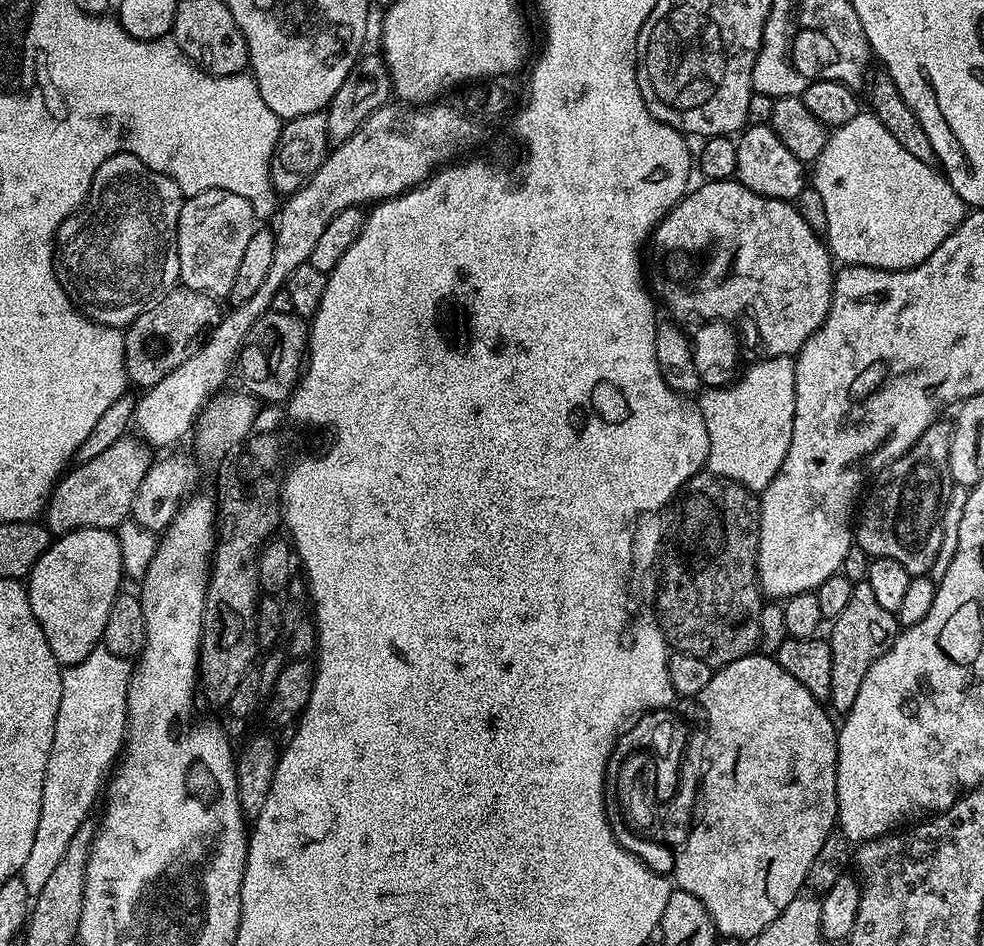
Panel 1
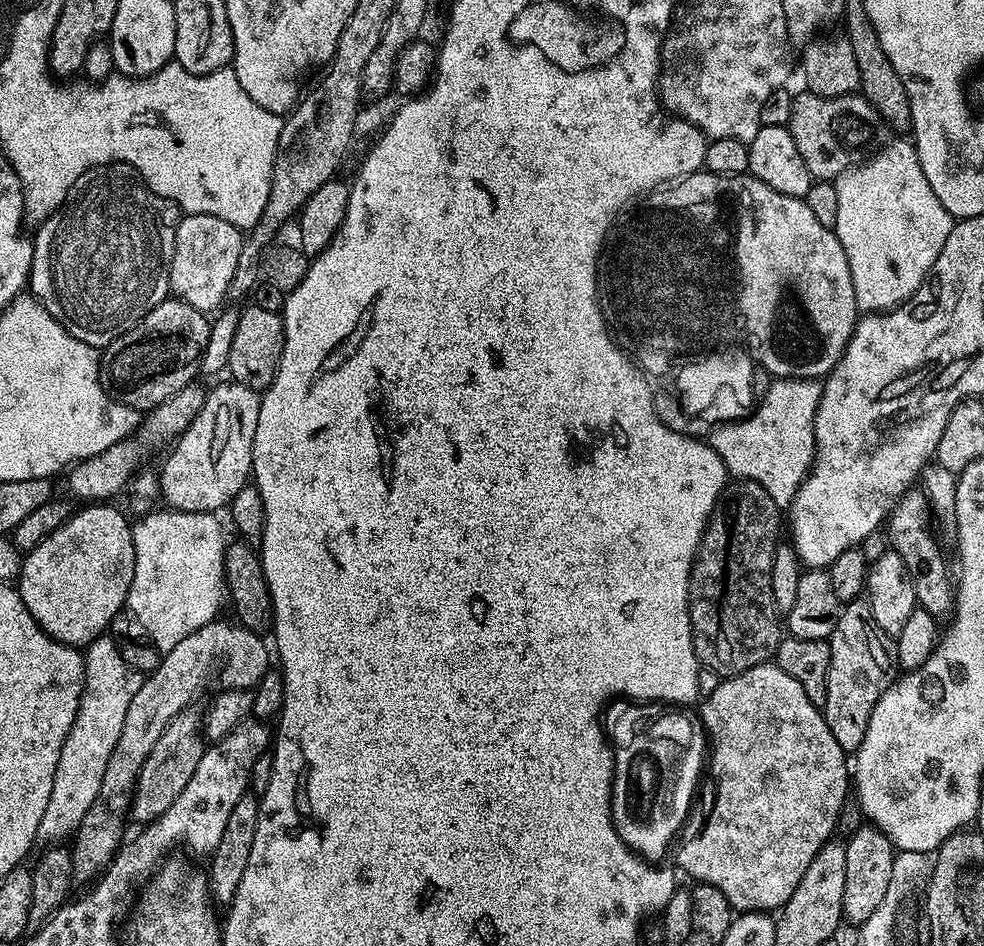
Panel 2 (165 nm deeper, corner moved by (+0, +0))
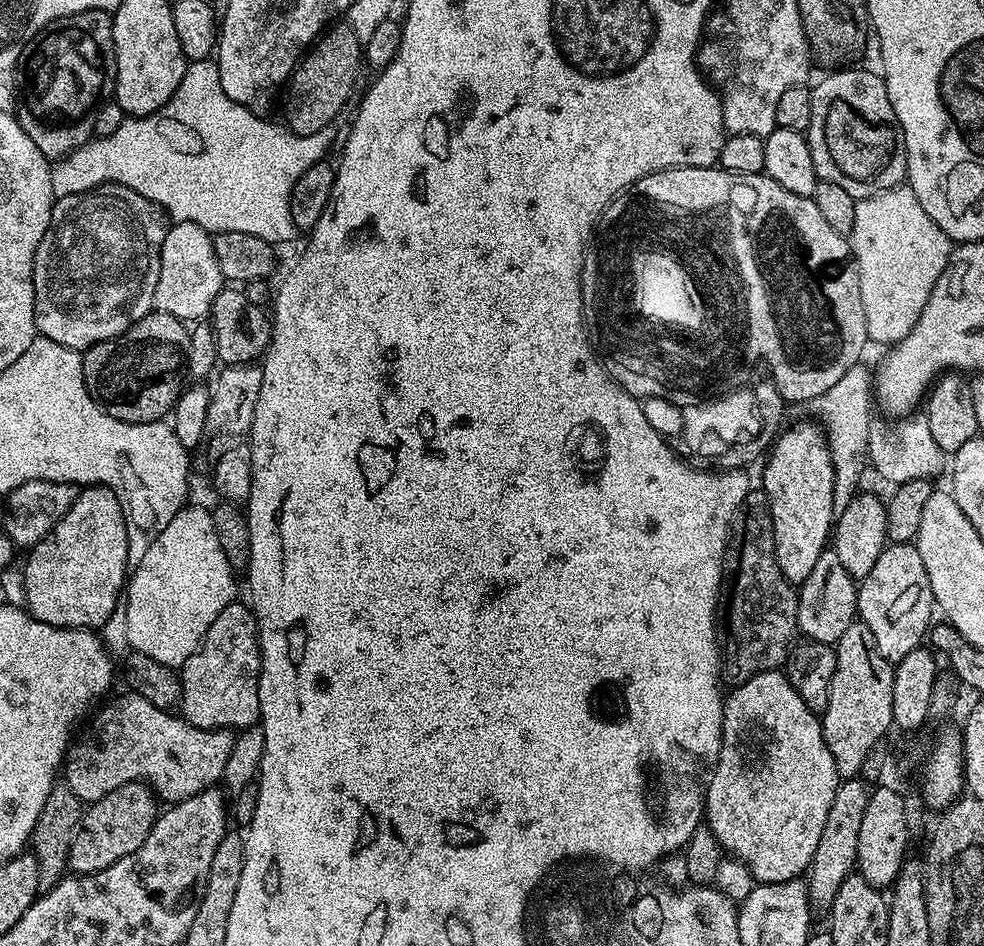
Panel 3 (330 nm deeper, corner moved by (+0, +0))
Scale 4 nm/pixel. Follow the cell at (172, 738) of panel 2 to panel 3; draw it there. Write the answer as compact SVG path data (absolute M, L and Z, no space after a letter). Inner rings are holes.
M143 782L118 786L118 790L108 792L101 800L91 801L83 809L80 825L70 842L69 869L77 877L89 876L98 870L106 870L106 866L114 866L114 862L126 858L126 854L134 854L134 850L146 842L156 824L156 804L157 797Z

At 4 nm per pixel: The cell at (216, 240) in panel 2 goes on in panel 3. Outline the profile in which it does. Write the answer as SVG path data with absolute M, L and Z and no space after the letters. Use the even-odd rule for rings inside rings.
M176 222L169 227L162 242L158 290L154 290L155 311L185 322L203 321L211 313L214 298L226 284L212 241L210 233L194 222Z

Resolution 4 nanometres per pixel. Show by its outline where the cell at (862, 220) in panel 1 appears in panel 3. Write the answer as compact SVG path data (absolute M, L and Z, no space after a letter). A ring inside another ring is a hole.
M907 186L891 188L874 194L865 200L856 201L854 226L850 233L852 259L858 274L858 286L862 294L862 314L866 314L868 339L873 345L891 346L900 343L918 322L938 278L946 270L954 242L922 210L914 190Z

